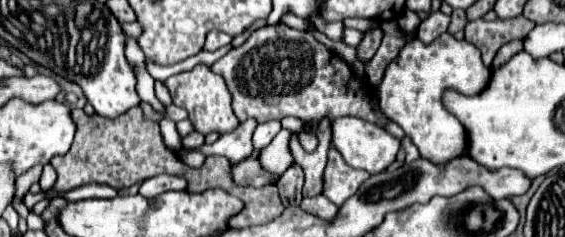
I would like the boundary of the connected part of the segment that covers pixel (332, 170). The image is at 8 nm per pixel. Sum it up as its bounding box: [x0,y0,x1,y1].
[324,146,368,204]

